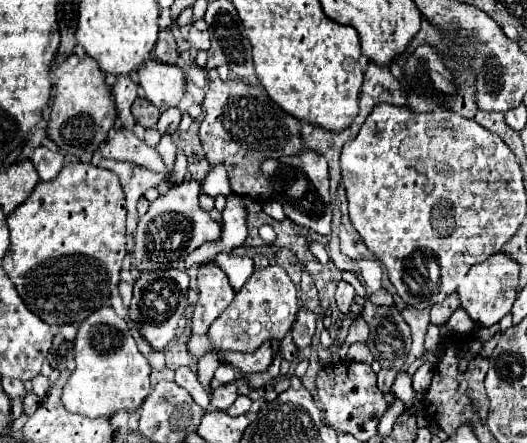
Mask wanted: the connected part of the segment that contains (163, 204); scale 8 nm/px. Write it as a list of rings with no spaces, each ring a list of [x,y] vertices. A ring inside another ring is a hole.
[[[185,180],[179,186],[173,186],[167,194],[159,196],[151,202],[145,216],[139,218],[137,230],[133,234],[135,248],[131,252],[135,274],[143,274],[143,270],[167,270],[167,268],[183,268],[183,260],[207,242],[215,242],[221,236],[221,226],[215,222],[205,210],[199,208],[201,186],[195,180]]]

